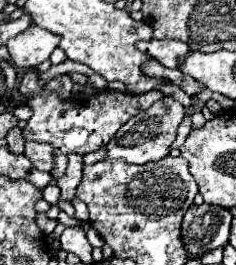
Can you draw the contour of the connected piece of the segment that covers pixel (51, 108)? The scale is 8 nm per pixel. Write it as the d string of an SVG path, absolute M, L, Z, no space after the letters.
M28 69L22 75L18 91L28 97L28 107L34 111L24 127L24 139L26 141L28 139L48 141L54 147L54 169L52 169L54 179L60 179L62 173L66 171L70 153L86 155L86 153L102 149L130 117L140 113L142 107L150 107L156 97L158 99L162 97L162 93L158 93L158 91L148 91L144 95L130 97L130 95L114 91L114 89L102 89L102 91L96 91L96 95L92 95L90 99L76 97L76 99L66 101L66 99L58 97L58 93L50 93L44 89L36 69Z

